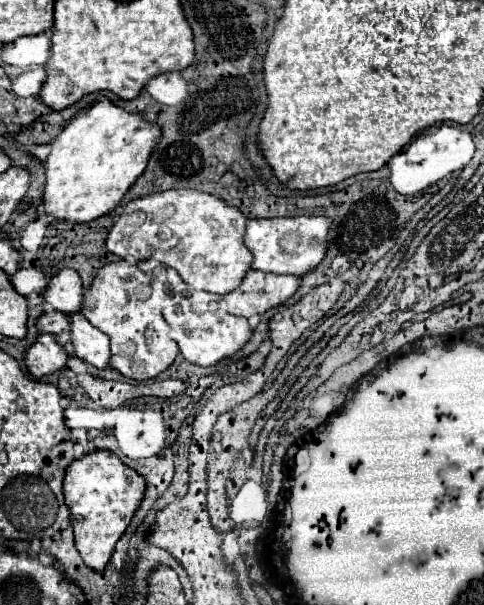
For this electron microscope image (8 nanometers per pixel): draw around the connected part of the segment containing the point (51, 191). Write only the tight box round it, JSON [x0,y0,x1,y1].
[44,96,162,222]

